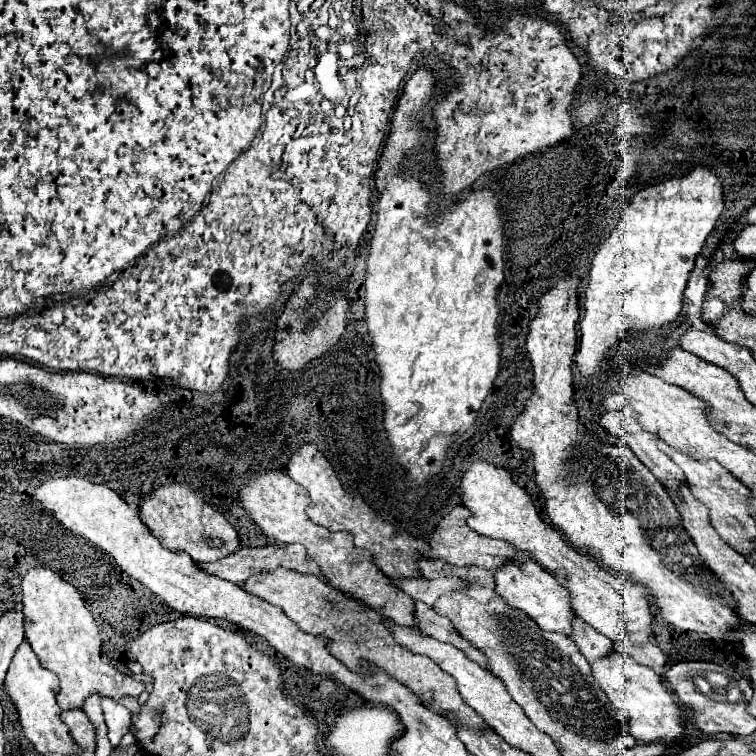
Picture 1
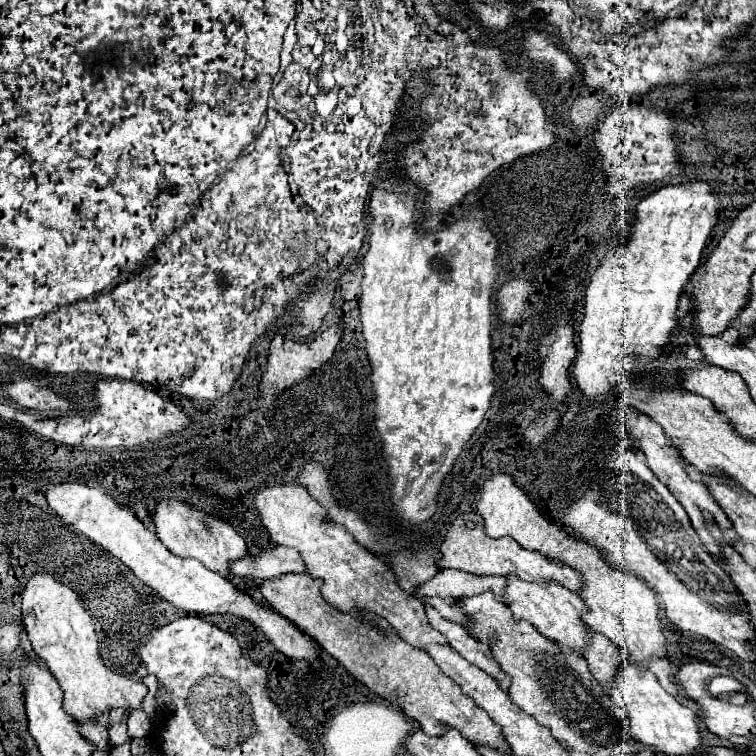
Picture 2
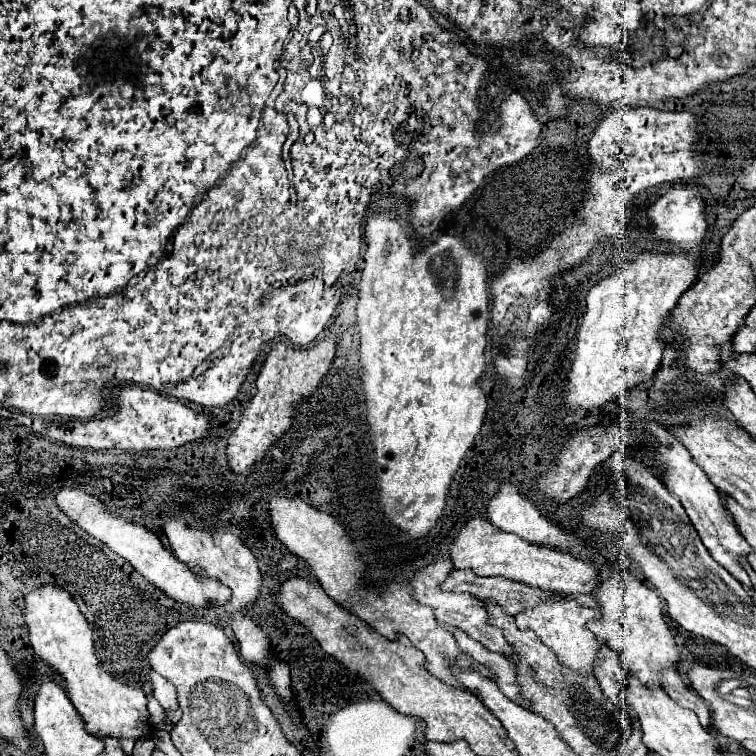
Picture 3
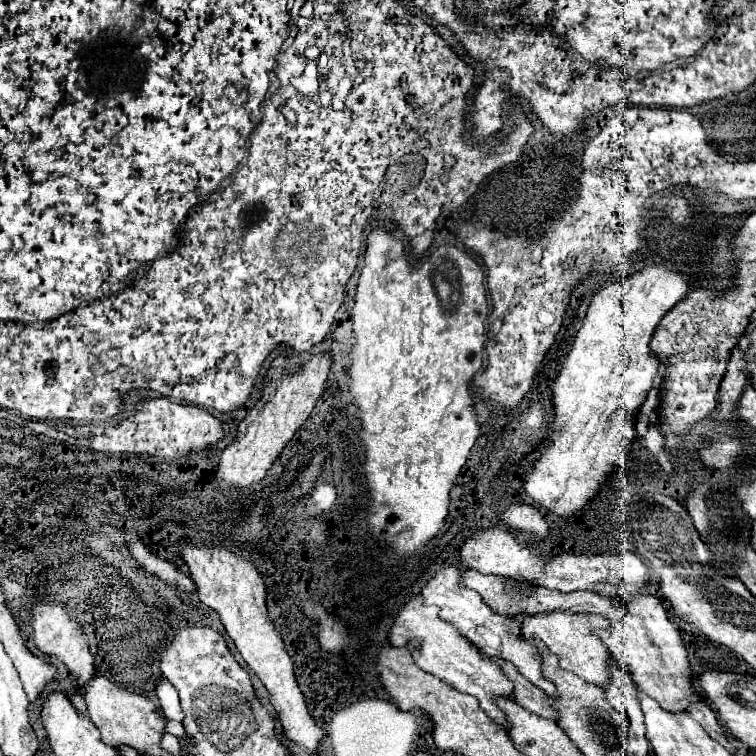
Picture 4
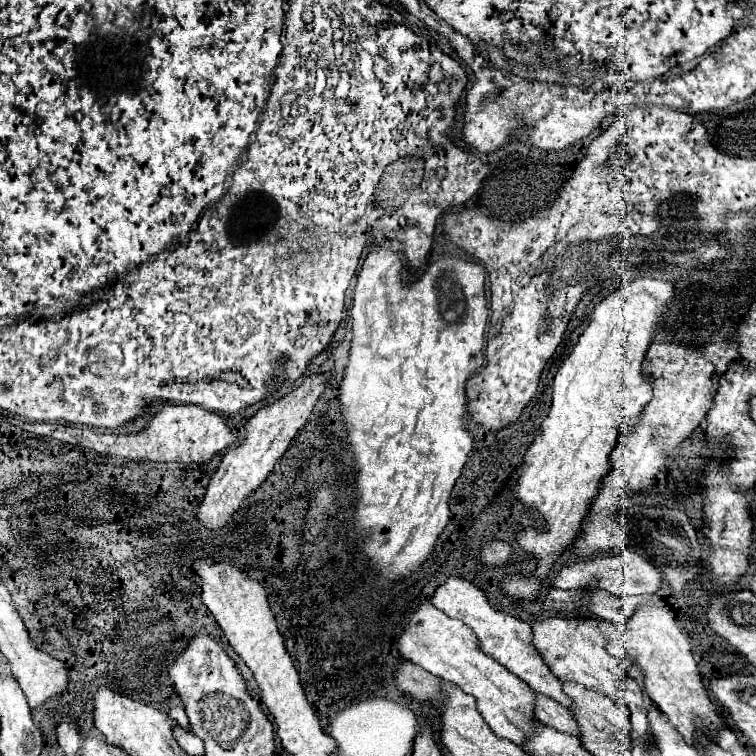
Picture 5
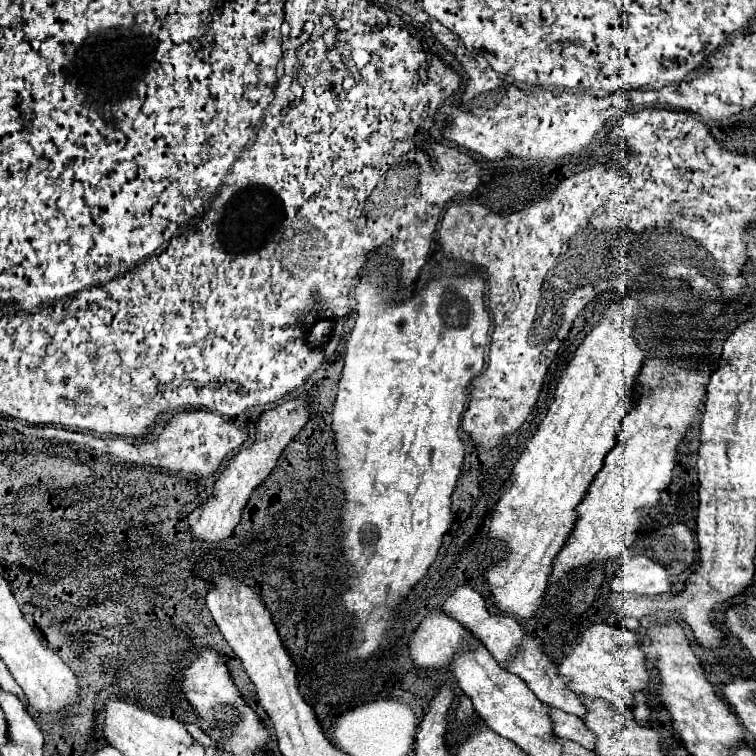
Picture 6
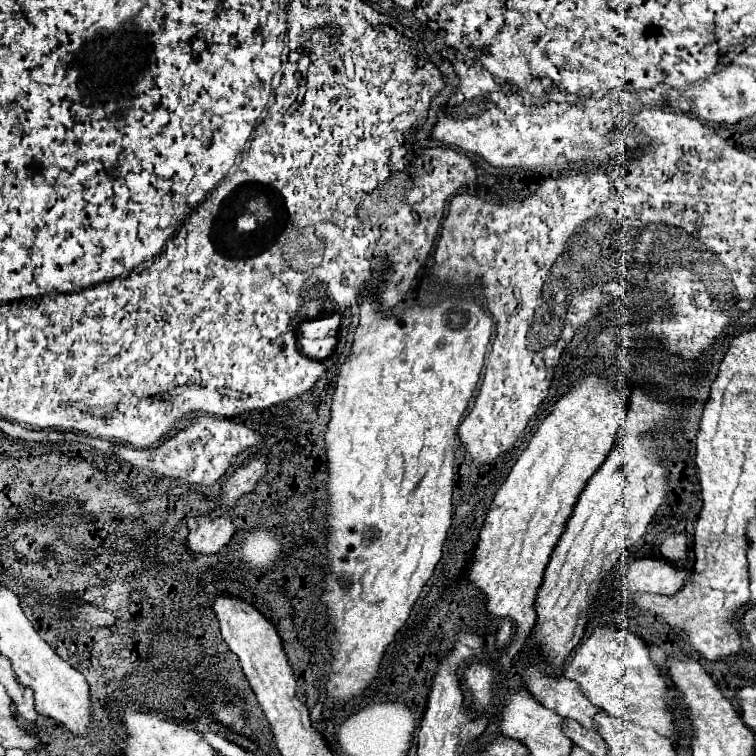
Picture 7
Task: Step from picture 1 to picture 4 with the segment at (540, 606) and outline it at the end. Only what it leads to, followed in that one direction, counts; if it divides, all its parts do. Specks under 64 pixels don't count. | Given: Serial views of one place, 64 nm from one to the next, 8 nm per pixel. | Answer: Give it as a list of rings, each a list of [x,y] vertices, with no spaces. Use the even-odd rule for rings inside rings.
[[[552,610],[552,612],[538,612],[532,616],[524,616],[522,620],[522,634],[530,638],[540,638],[546,648],[556,654],[560,668],[580,676],[582,680],[604,686],[608,684],[608,662],[610,652],[600,642],[600,638],[592,632],[598,628],[608,628],[610,620],[596,614],[582,614],[582,612],[568,612],[568,610]]]

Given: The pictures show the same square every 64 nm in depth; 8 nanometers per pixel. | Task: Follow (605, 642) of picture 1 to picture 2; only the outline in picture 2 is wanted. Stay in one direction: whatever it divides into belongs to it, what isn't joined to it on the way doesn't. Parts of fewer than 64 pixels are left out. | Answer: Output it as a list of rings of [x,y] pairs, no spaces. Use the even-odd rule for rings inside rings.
[[[592,630],[590,636],[592,636],[592,644],[588,644],[588,652],[584,652],[584,658],[594,678],[606,688],[616,676],[616,670],[620,668],[624,656],[616,650],[616,646],[606,636],[600,636],[598,632]]]

